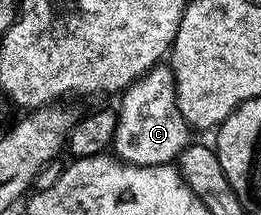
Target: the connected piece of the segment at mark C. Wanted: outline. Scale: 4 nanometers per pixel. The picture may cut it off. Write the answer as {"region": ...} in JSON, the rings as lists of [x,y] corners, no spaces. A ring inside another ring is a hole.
{"region":[[[168,65],[152,66],[120,95],[121,107],[116,107],[117,127],[111,150],[123,163],[131,166],[163,166],[172,163],[190,145],[190,127],[177,111],[177,93],[173,88],[173,72]]]}

